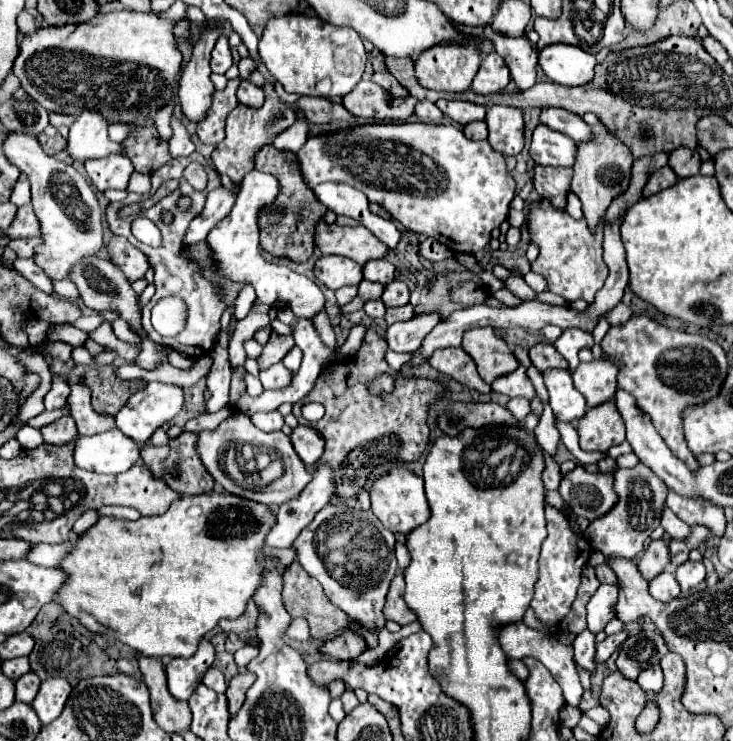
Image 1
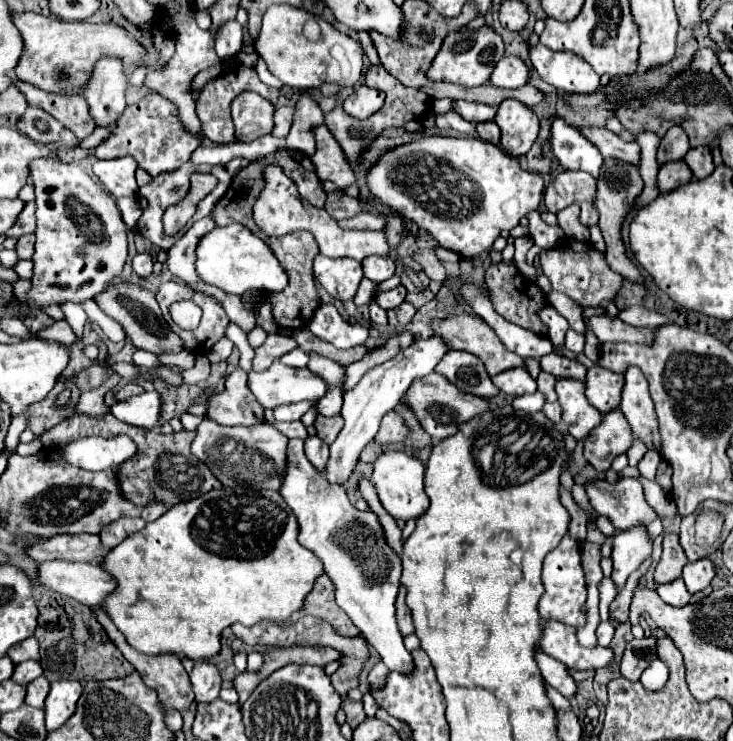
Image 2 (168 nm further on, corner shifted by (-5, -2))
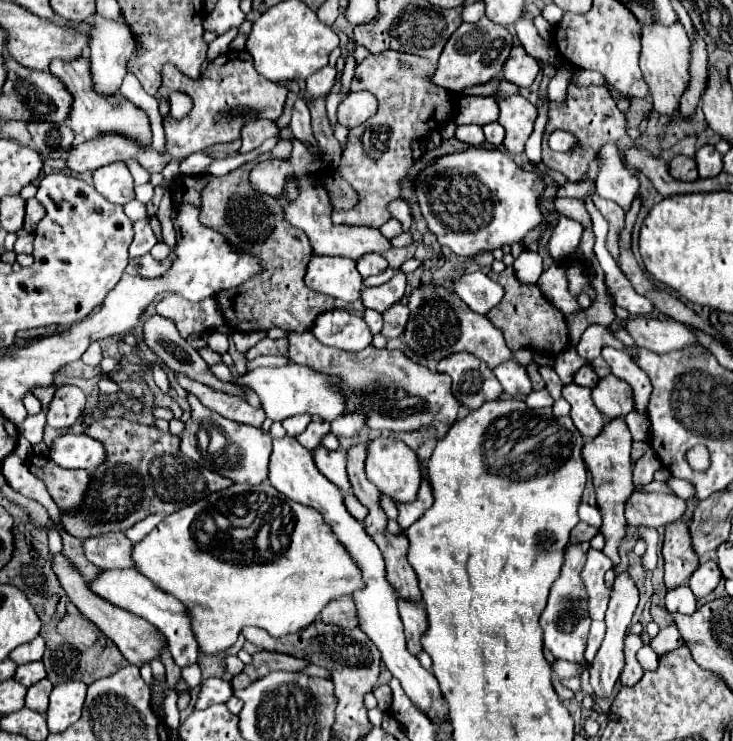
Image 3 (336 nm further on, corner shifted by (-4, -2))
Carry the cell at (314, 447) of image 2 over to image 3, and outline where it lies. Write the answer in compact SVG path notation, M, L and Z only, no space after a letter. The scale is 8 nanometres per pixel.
M320 447L314 451L314 461L324 477L328 477L340 491L350 493L352 485L346 475L346 453L342 449L328 451L326 447Z

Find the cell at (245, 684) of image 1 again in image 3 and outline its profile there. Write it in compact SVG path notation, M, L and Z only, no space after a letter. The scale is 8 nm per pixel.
M258 651L252 655L252 663L248 663L242 673L232 677L232 689L244 689L246 685L254 683L256 679L268 675L270 671L300 671L308 665L304 659L296 659L292 655L276 653L276 651Z

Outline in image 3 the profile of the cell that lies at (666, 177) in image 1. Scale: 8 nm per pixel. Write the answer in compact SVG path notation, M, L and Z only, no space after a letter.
M678 155L678 157L674 157L670 161L670 173L672 173L672 177L676 177L680 181L696 181L696 179L700 179L696 161L690 159L690 157L684 157L684 155Z

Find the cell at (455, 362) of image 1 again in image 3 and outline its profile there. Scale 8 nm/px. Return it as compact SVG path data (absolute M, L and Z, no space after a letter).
M454 353L438 363L438 373L452 377L452 393L460 405L478 409L482 403L498 399L502 385L492 369L472 353Z

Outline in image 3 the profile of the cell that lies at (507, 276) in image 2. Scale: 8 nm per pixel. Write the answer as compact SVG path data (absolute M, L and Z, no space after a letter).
M506 267L502 273L496 273L496 281L506 289L504 299L486 313L486 317L490 319L492 325L496 325L504 337L506 337L506 345L512 351L518 349L532 349L536 353L544 353L548 357L556 357L562 351L568 349L570 339L568 339L568 325L566 325L566 317L544 299L544 295L540 293L540 289L536 285L524 285L516 279L514 275L514 267Z

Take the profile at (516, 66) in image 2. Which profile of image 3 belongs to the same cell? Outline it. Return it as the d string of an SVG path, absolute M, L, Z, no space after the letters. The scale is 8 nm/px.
M514 45L510 59L504 65L502 77L518 87L530 87L538 71L540 71L538 61L522 45Z

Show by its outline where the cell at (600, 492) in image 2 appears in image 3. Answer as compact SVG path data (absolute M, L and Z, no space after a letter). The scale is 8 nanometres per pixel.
M652 481L650 485L634 491L626 507L626 517L630 527L636 525L664 527L668 523L682 519L684 511L686 511L686 499L674 495L666 483Z

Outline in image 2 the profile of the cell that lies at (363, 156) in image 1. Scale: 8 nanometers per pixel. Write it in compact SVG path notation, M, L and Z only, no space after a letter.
M433 135L433 137L421 137L421 139L415 139L411 143L405 143L405 145L397 145L393 149L387 149L379 159L377 163L367 171L365 175L365 181L367 181L367 187L369 187L369 193L381 201L383 205L389 205L393 209L397 209L403 217L407 217L409 221L413 221L419 229L425 229L431 237L437 239L437 243L445 249L451 249L455 251L457 255L461 257L477 257L485 251L491 251L493 247L493 241L499 237L501 231L511 231L515 225L519 225L519 219L525 217L531 209L537 209L539 207L539 201L541 201L541 193L543 193L543 179L531 171L523 171L517 163L515 157L507 155L499 145L493 145L493 143L487 143L487 141L481 141L477 137L439 137L439 135Z

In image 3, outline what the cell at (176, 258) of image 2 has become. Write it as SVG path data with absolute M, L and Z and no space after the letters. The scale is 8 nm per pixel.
M174 247L171 249L170 257L164 261L164 265L162 265L162 261L156 261L150 253L146 253L142 257L130 259L128 261L128 267L126 267L126 273L130 273L130 275L136 275L138 273L142 277L160 277L160 275L166 273L166 269L170 269L174 257L176 257Z

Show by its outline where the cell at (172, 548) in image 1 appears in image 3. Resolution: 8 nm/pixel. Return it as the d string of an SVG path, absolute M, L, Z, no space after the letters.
M268 481L260 485L236 483L168 515L134 545L132 559L142 575L178 597L190 609L192 629L204 655L222 653L232 647L246 625L260 627L272 637L298 633L312 625L330 601L352 595L354 589L364 587L360 567L350 559L348 551L342 549L338 537L334 537L320 513L288 501L288 497L272 489Z

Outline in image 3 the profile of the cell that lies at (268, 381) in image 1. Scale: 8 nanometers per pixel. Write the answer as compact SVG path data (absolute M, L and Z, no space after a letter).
M284 365L278 369L260 367L240 377L242 383L246 383L250 389L254 389L264 405L266 417L272 421L284 421L294 415L320 415L324 421L334 421L344 413L344 397L336 387L332 387L332 381L324 377L322 373L316 373L312 369L306 369L302 365Z

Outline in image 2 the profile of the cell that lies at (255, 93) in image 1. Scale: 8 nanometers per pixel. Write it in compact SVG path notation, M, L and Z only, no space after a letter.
M241 93L231 103L235 135L241 141L253 141L273 129L273 105L259 93Z

